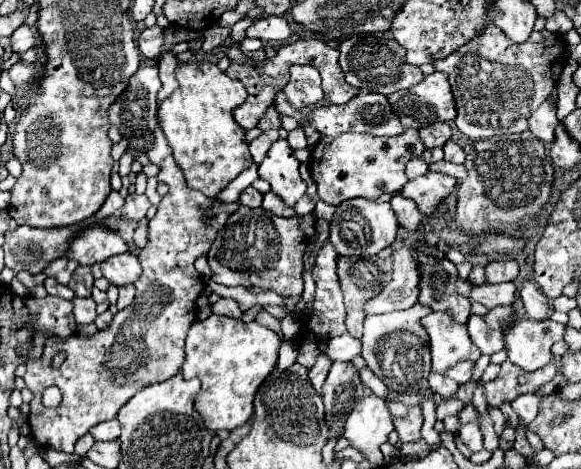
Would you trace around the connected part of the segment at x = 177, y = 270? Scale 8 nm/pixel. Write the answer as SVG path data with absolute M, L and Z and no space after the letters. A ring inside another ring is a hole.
M160 120L154 128L154 144L146 156L160 168L158 182L168 186L168 194L160 200L156 216L148 222L148 244L138 254L144 272L134 284L136 298L132 306L120 310L112 324L94 336L74 334L64 342L58 338L46 340L44 354L38 360L26 362L28 372L24 374L24 380L26 388L34 394L28 422L32 436L40 446L72 452L72 446L80 436L92 426L112 420L140 388L168 380L182 368L184 340L196 320L196 300L204 290L204 282L196 272L194 262L198 256L208 254L216 232L240 204L226 204L186 186L182 170L174 162L172 148L160 128ZM206 212L214 214L208 224L204 224ZM58 352L64 352L66 360L60 368L52 368L52 358ZM48 386L58 386L64 396L58 408L46 408L42 404L42 392Z

